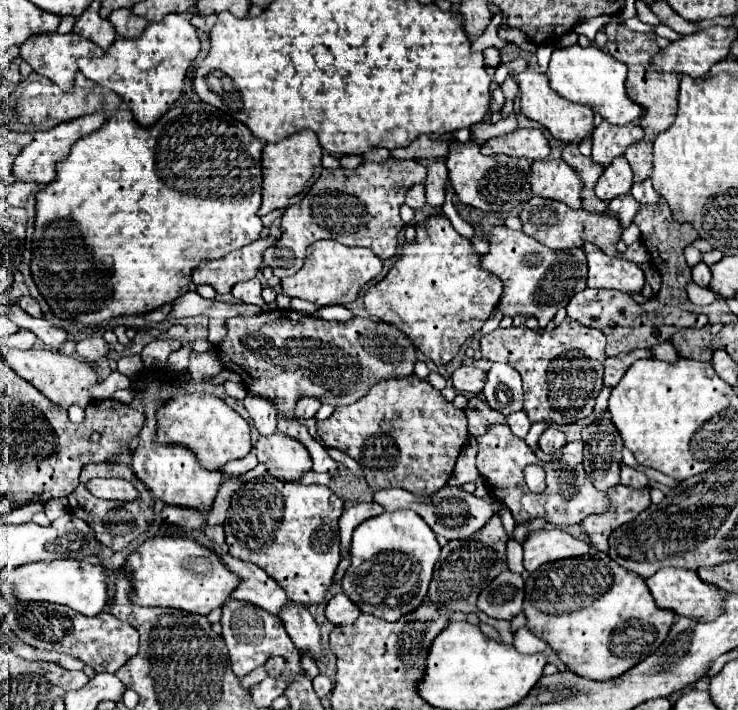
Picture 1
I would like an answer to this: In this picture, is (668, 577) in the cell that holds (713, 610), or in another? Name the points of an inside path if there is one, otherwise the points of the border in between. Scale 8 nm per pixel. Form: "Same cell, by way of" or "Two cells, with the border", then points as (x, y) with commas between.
Same cell, by way of (702, 595), (675, 592), (664, 583)

